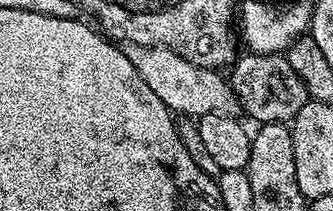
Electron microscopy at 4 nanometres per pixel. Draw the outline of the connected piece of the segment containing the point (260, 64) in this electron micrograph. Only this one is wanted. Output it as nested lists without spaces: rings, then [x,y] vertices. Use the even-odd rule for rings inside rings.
[[[274,52],[244,54],[231,65],[230,83],[236,93],[236,103],[250,119],[261,124],[291,122],[310,99],[306,86],[298,74],[294,74],[287,55]]]

